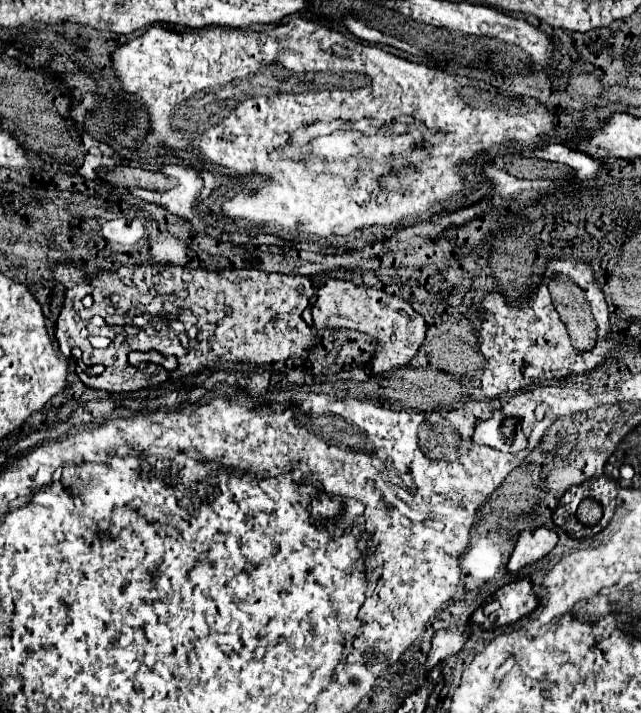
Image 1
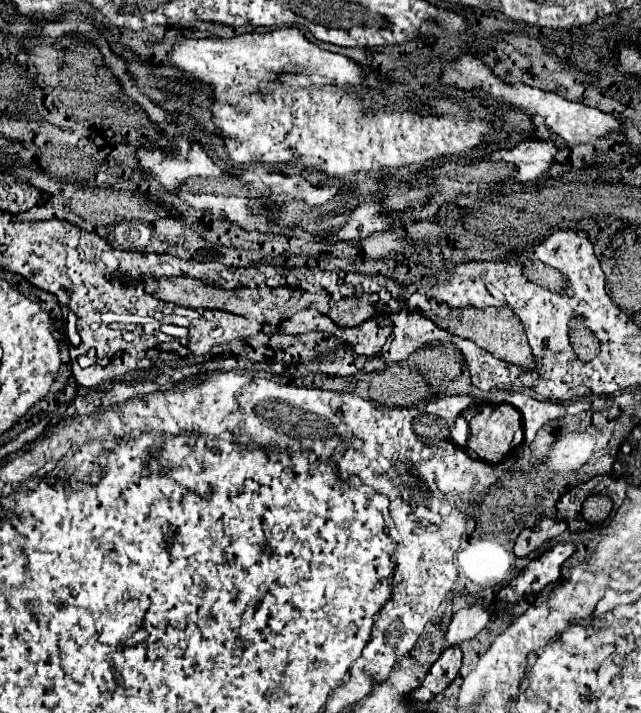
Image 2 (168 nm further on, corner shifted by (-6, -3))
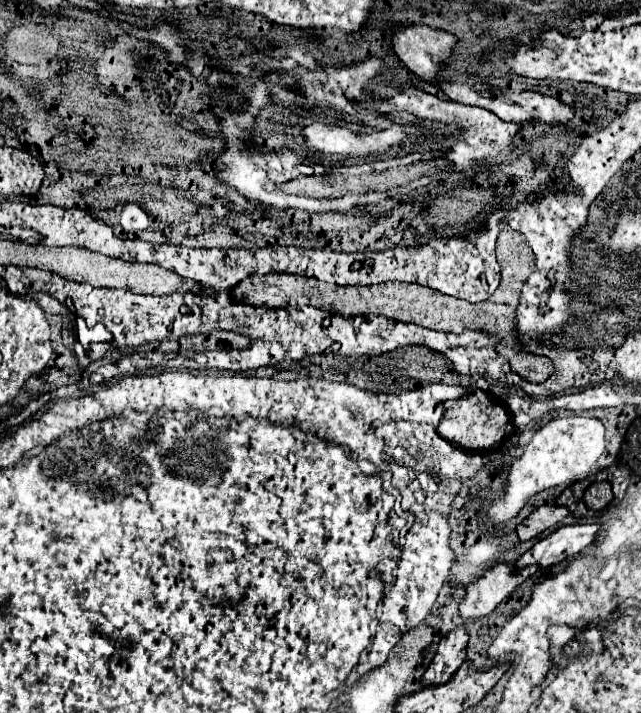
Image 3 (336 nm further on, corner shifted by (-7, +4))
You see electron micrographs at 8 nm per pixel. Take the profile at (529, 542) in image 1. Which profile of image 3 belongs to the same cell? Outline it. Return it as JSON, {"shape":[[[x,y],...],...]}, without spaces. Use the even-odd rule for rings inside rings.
{"shape":[[[543,505],[543,507],[535,509],[523,523],[517,525],[517,535],[521,541],[529,541],[529,539],[541,535],[543,531],[559,525],[567,515],[569,515],[569,511],[565,507]]]}

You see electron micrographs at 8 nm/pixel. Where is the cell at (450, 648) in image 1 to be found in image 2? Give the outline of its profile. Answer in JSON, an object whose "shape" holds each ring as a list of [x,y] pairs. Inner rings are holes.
{"shape":[[[476,600],[472,606],[462,608],[454,614],[446,632],[446,642],[454,646],[474,638],[488,624],[488,620],[490,620],[488,608],[480,600]]]}

